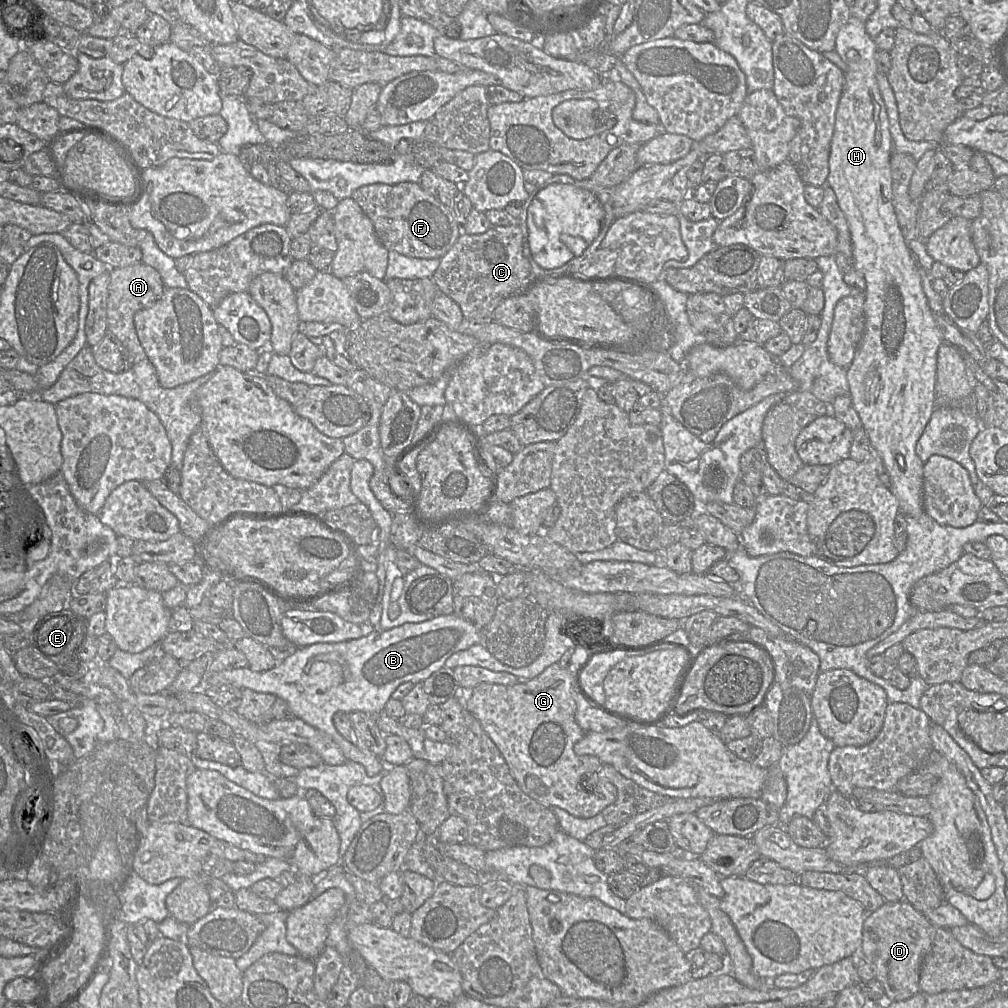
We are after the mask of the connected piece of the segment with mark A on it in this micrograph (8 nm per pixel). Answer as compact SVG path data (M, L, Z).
M142 261L109 271L107 334L112 336L125 349L125 360L129 367L147 358L136 333L134 314L141 309L151 307L158 301L164 293L165 286L158 271Z

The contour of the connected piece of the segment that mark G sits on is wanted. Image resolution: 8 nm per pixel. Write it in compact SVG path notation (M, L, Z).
M559 663L550 665L531 680L512 686L480 683L472 690L467 690L463 703L500 750L520 789L535 801L547 807L560 807L575 817L591 818L617 799L617 788L607 778L598 778L589 790L584 787L583 780L588 776L598 775L597 771L603 763L594 755L579 756L574 752L574 745L584 737L585 732L575 719L576 701L572 674L561 668Z

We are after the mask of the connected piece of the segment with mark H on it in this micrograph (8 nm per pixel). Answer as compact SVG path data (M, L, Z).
M850 19L838 32L836 37L836 45L834 51L836 51L841 59L846 63L847 70L844 73L844 87L839 104L836 111L835 127L833 137L830 144L829 154L829 174L827 177L827 185L829 185L834 191L838 205L845 215L848 223L851 243L852 243L852 267L860 272L865 281L865 315L866 325L862 340L856 350L855 356L852 363L847 369L847 381L850 387L850 396L857 411L862 425L867 432L871 444L880 454L884 463L885 470L890 478L890 490L897 497L899 501L899 510L906 517L917 517L924 511L923 507L923 466L924 463L920 460L915 452L917 441L921 437L927 423L929 422L932 412L936 408L936 396L935 396L935 384L936 384L936 373L937 373L937 353L940 345L944 342L944 339L938 330L935 322L935 314L930 309L927 298L924 294L921 276L919 274L918 265L912 256L912 252L905 241L892 203L892 177L891 177L891 157L893 154L893 142L889 130L889 119L886 111L882 95L877 81L877 63L875 54L877 52L877 46L866 32L865 23L859 20Z

